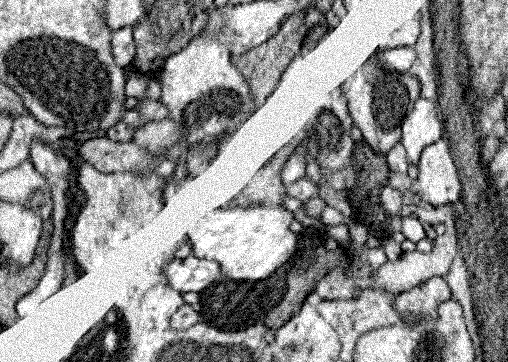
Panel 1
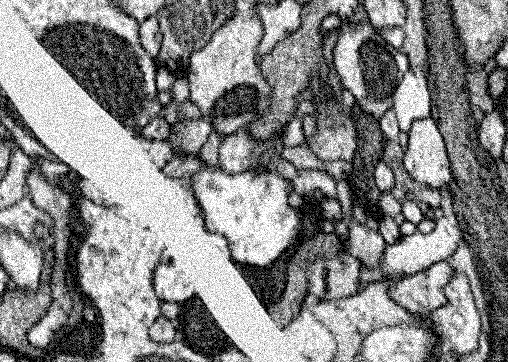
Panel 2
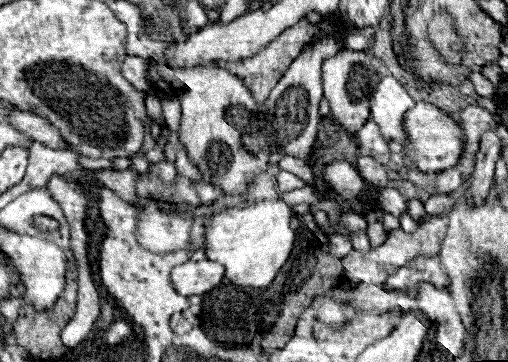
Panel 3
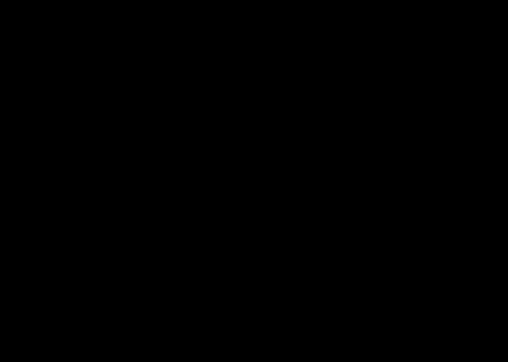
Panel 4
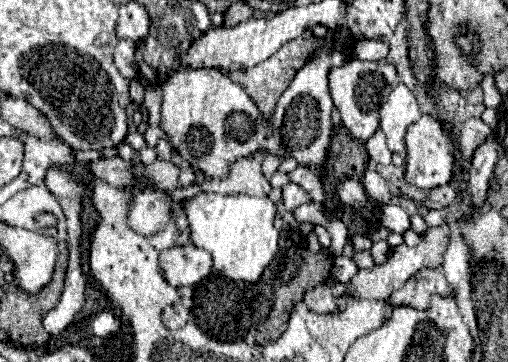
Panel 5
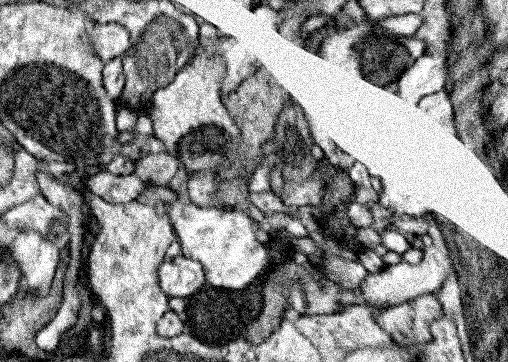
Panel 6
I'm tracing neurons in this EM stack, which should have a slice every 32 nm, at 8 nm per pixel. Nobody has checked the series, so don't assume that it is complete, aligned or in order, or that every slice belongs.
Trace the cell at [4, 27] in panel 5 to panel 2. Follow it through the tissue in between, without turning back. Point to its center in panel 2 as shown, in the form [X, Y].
[55, 16]

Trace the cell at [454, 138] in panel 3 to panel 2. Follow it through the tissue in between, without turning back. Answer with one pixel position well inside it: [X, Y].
[426, 160]

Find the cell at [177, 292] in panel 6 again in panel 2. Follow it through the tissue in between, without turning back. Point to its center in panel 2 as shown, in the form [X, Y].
[178, 281]

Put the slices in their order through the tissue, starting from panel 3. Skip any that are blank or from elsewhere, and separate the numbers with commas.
3, 5, 1, 6, 2

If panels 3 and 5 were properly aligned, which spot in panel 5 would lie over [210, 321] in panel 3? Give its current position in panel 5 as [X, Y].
[203, 316]

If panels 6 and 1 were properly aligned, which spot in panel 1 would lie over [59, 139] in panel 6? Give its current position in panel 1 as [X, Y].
[65, 103]

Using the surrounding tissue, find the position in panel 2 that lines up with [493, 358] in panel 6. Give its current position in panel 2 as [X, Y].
[507, 315]

